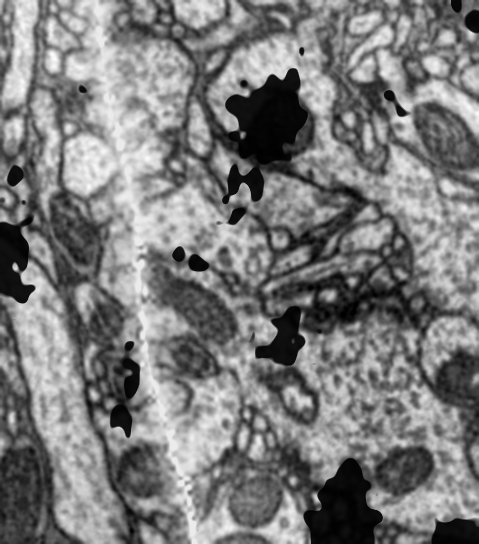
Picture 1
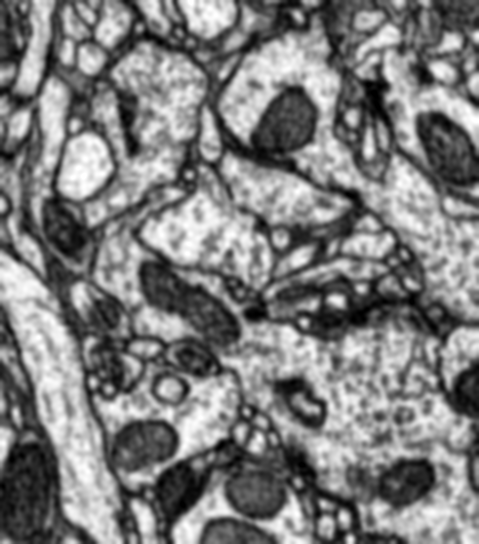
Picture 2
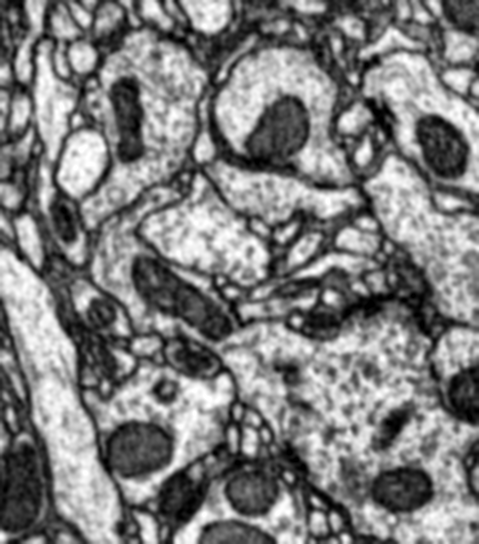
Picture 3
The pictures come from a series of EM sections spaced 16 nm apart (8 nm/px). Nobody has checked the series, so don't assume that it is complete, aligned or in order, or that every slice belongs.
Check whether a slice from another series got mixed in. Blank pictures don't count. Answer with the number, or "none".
none

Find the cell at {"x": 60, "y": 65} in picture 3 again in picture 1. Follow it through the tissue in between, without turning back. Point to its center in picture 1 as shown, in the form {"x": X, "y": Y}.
{"x": 53, "y": 64}

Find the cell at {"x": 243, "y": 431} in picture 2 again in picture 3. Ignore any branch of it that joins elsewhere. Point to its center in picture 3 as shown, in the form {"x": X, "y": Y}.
{"x": 232, "y": 444}

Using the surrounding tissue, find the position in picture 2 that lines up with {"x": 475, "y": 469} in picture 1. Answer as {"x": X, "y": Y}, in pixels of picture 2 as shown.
{"x": 474, "y": 483}

